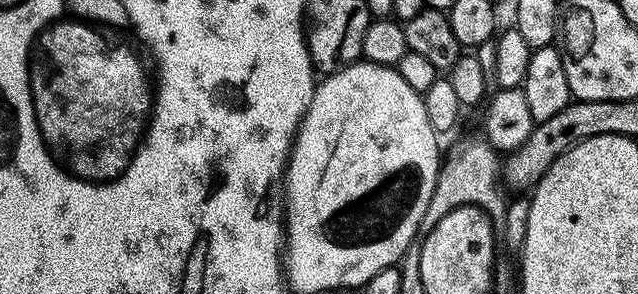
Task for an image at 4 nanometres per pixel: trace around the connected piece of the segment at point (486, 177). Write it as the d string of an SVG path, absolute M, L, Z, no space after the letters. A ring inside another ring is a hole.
M477 136L477 138L468 138L465 142L460 142L452 151L447 151L446 157L443 159L442 165L440 167L440 178L446 180L446 178L460 178L456 183L453 184L452 190L447 190L444 184L437 185L435 197L429 202L429 207L426 208L425 216L420 222L420 230L427 232L429 231L437 221L448 210L452 207L460 206L460 200L462 198L472 198L472 190L476 190L476 186L480 186L480 198L484 198L484 210L487 211L488 216L492 219L493 223L500 224L504 221L504 212L506 207L506 198L496 191L496 182L498 186L498 179L502 174L502 158L501 155L495 150L491 144L489 144L488 139L483 136Z

